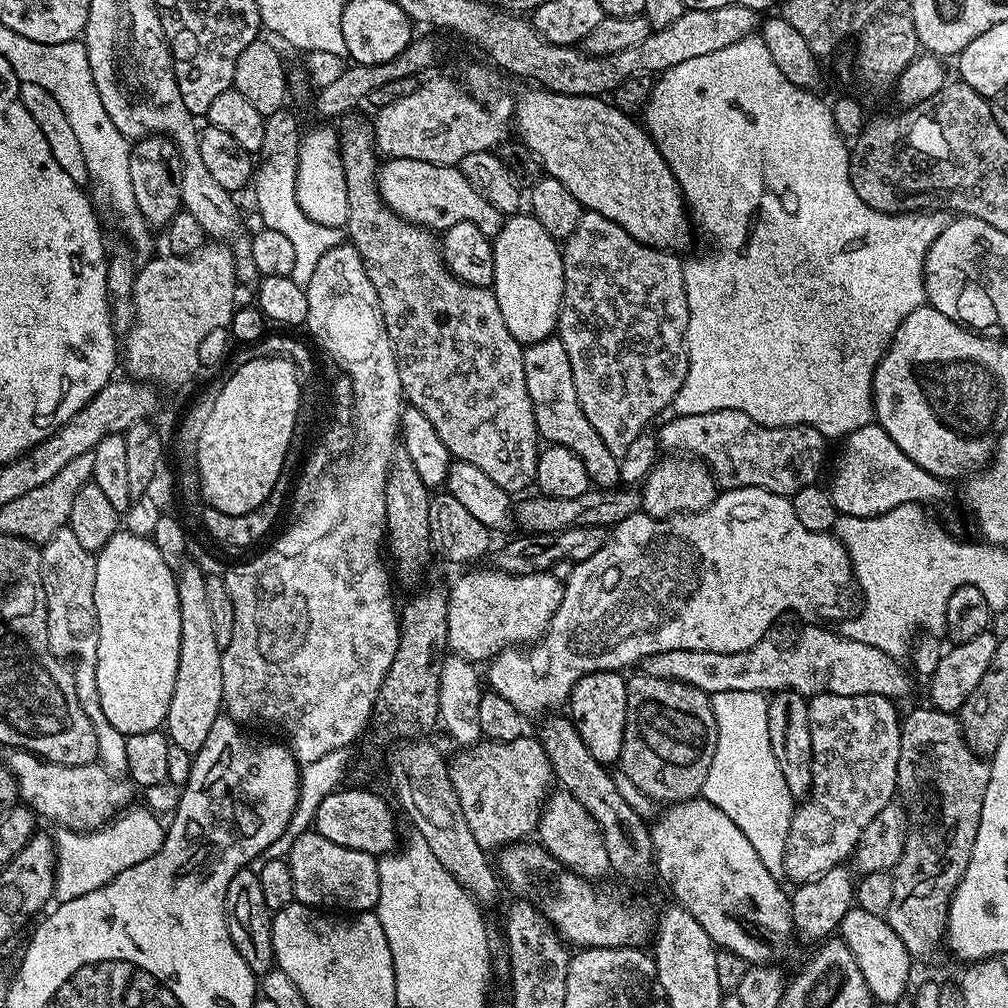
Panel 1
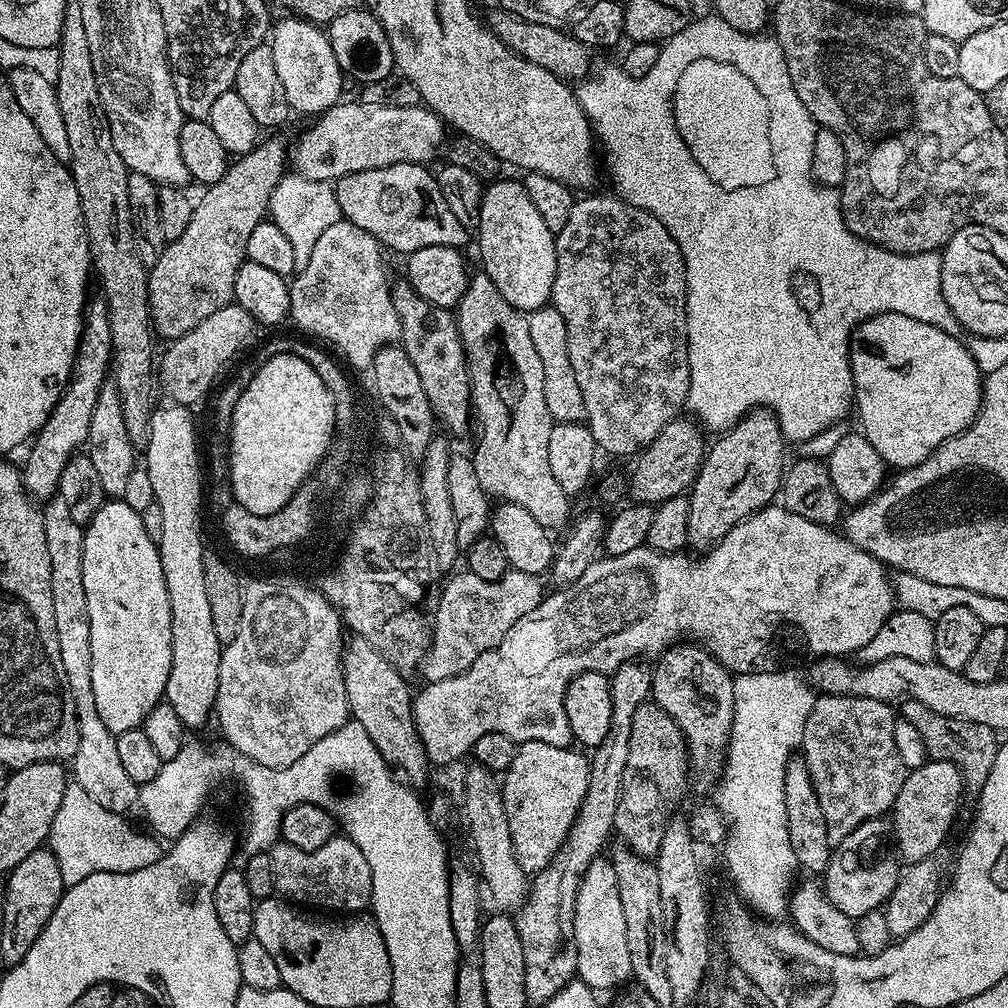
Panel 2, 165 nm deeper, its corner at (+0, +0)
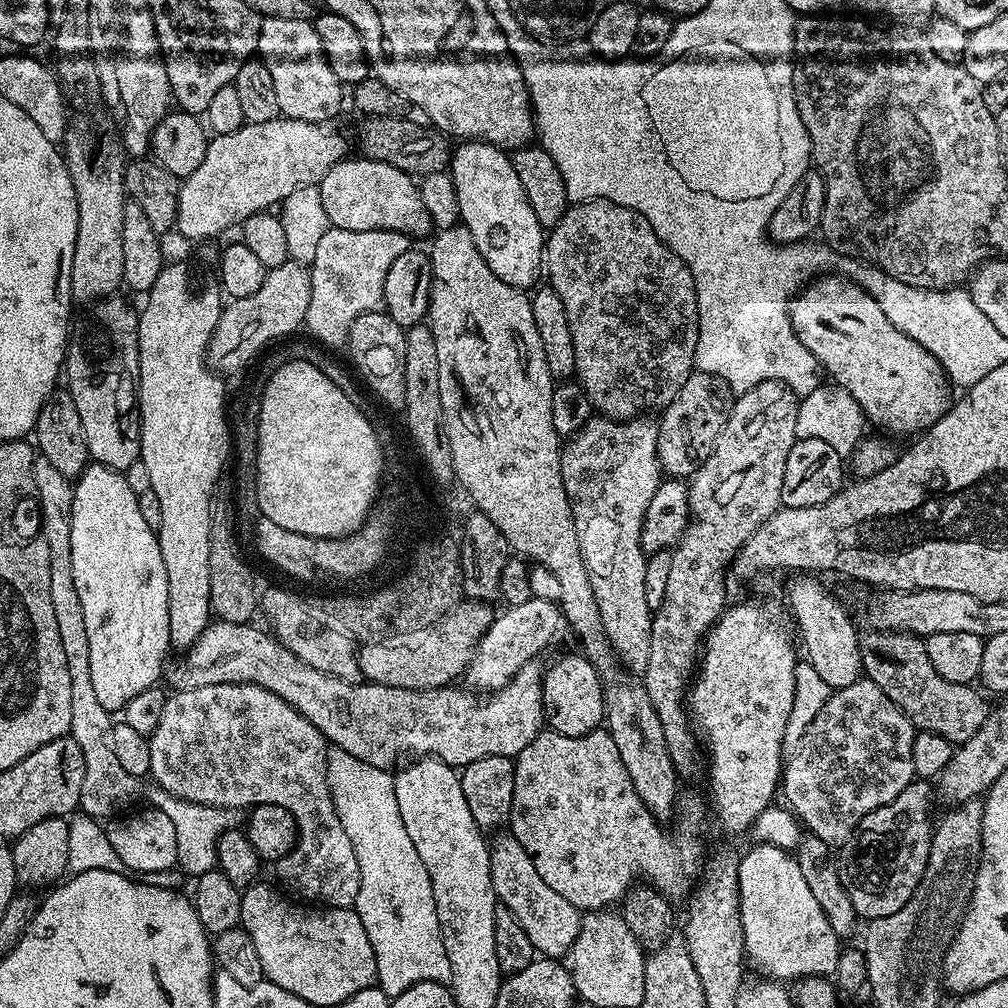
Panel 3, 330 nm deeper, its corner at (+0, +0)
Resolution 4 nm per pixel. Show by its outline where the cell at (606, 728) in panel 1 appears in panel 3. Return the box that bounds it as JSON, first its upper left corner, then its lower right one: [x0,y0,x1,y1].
[542,651,605,736]

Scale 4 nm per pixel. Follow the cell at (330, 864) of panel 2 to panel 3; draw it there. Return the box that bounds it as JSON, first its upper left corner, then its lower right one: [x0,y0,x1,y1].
[148,686,358,908]

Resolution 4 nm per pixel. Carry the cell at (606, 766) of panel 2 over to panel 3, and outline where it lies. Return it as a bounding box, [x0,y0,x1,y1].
[560,414,662,674]

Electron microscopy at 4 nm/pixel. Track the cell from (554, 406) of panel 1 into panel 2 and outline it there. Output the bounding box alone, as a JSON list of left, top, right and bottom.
[527,306,588,423]

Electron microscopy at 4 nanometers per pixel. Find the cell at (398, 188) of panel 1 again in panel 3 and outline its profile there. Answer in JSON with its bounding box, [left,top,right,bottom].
[319,158,433,238]

